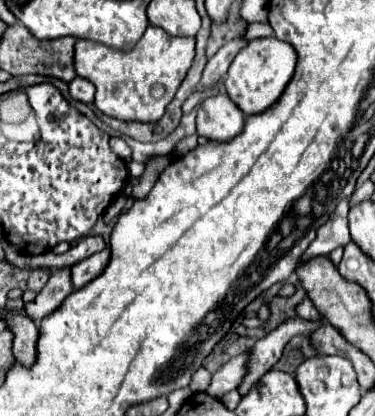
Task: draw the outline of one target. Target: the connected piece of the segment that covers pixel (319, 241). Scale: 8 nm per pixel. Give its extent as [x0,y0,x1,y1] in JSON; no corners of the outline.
[300,197,350,259]

